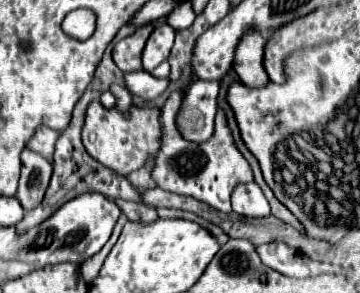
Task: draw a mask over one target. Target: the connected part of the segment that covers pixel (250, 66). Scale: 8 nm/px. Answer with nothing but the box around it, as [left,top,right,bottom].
[233,29,267,87]

